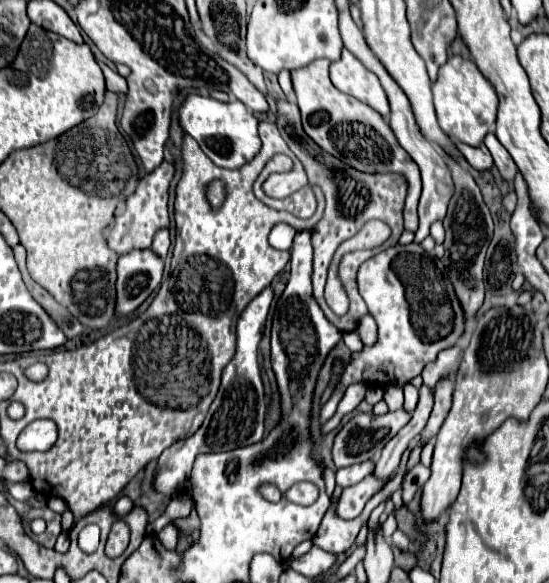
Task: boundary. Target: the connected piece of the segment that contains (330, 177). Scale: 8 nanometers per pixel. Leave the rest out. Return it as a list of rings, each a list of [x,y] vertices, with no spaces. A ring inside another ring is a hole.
[[[285,100],[277,102],[277,122],[283,124],[283,138],[287,138],[287,142],[291,146],[297,146],[297,144],[303,146],[303,156],[297,156],[297,158],[305,166],[305,172],[309,176],[309,184],[317,184],[323,190],[325,200],[327,200],[325,214],[323,214],[321,222],[313,228],[313,248],[315,248],[313,276],[311,276],[313,278],[313,296],[315,296],[317,304],[321,306],[321,310],[325,312],[325,316],[341,332],[351,332],[357,328],[359,318],[367,312],[367,306],[365,306],[359,290],[355,288],[355,294],[351,294],[351,310],[347,312],[347,316],[337,316],[331,312],[331,308],[325,304],[325,298],[323,298],[323,288],[325,288],[331,258],[333,258],[335,250],[339,248],[339,244],[345,242],[347,238],[355,236],[369,218],[371,220],[377,218],[377,220],[383,220],[385,224],[389,224],[391,238],[387,240],[385,246],[395,246],[399,242],[401,232],[403,232],[401,210],[403,210],[403,202],[405,202],[407,182],[403,180],[403,176],[397,176],[397,174],[357,174],[357,170],[351,170],[351,166],[343,166],[343,162],[339,162],[337,158],[331,158],[331,154],[319,150],[319,146],[315,146],[315,142],[311,142],[311,138],[301,128],[301,114],[299,114],[297,104],[291,104]]]

